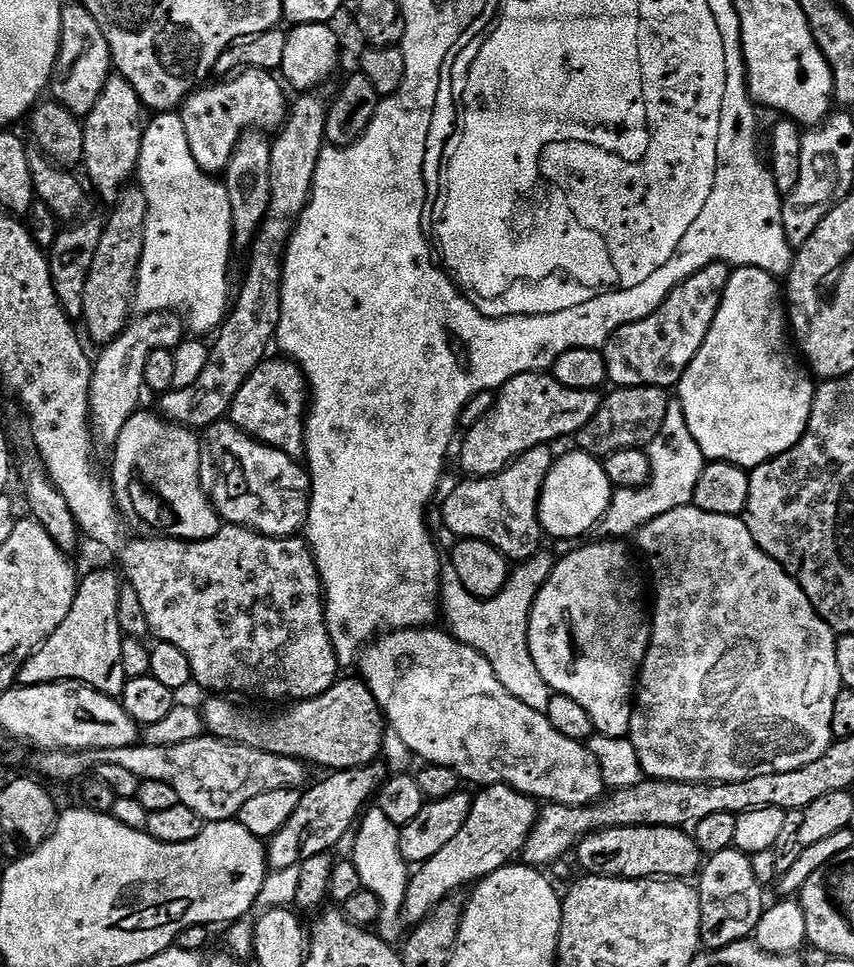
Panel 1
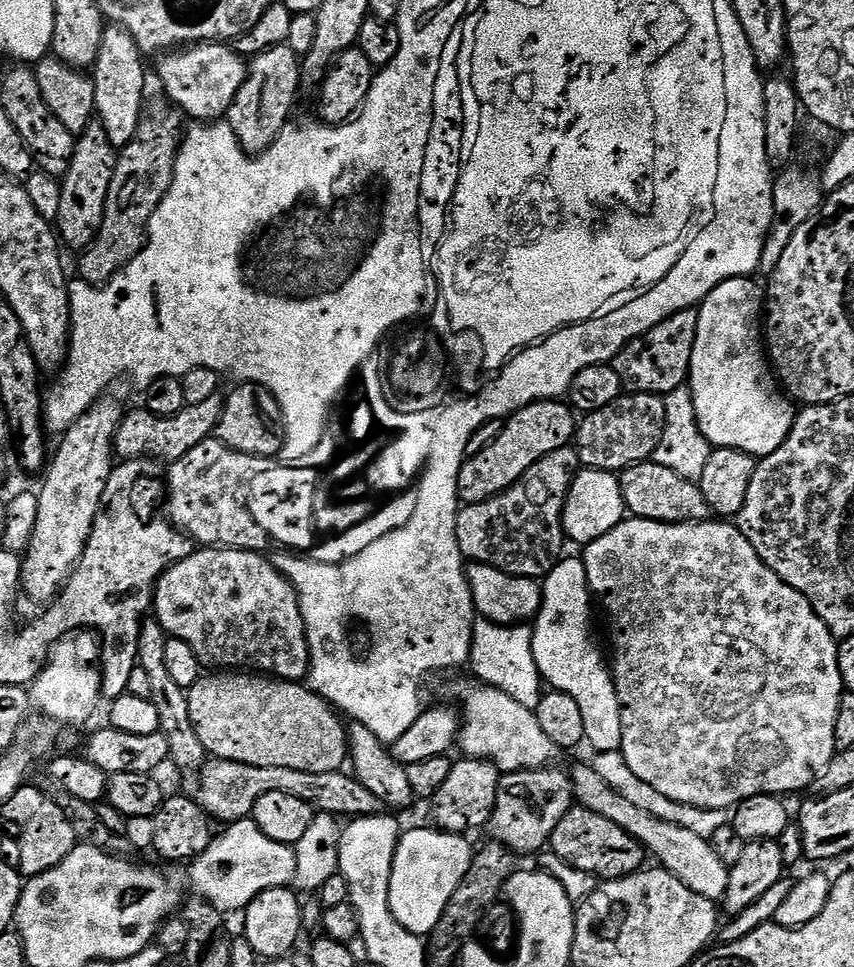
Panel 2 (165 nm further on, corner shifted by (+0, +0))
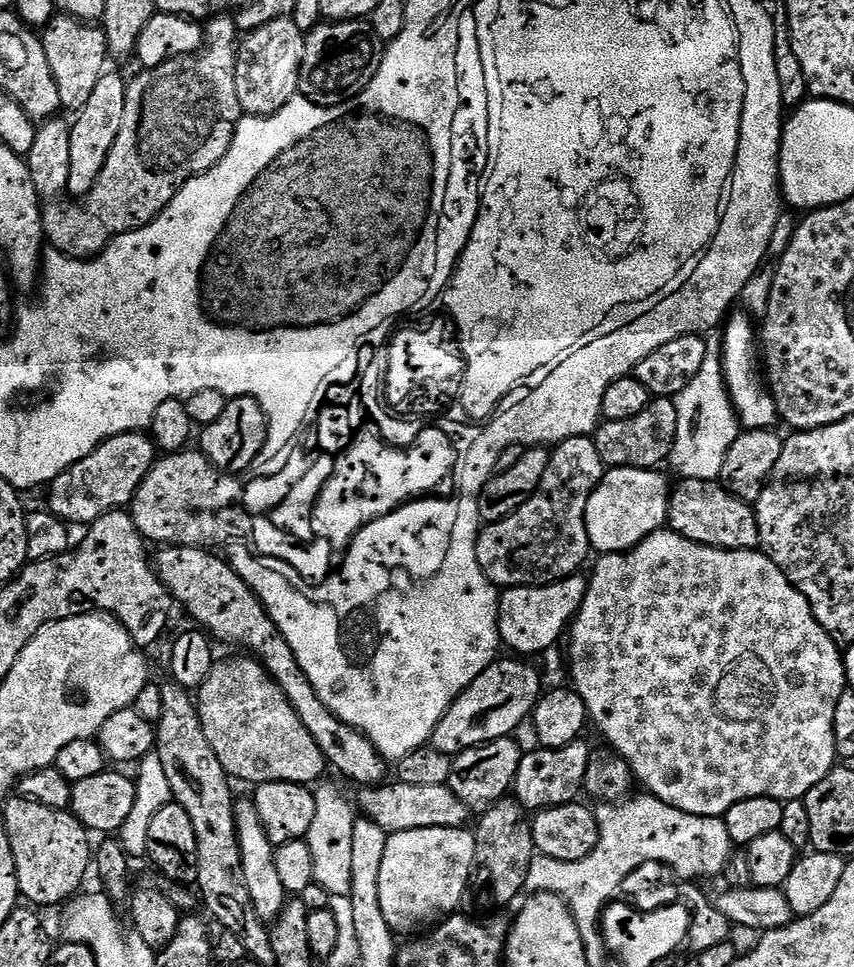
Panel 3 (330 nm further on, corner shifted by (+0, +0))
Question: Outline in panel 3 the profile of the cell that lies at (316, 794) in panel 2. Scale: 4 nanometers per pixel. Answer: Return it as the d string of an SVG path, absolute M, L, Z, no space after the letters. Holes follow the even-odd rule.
M385 782L363 789L358 808L387 834L406 830L430 830L431 828L463 828L469 822L468 807L447 784L442 786L406 786L399 782Z

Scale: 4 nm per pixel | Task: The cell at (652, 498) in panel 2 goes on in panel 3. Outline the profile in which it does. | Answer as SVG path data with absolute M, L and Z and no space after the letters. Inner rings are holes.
M680 480L671 491L668 504L669 529L690 542L726 550L760 548L760 531L753 505L730 494L714 480Z

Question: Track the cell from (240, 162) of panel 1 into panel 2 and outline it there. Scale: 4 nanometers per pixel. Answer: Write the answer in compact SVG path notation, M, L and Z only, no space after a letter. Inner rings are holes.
M279 44L262 54L251 57L248 77L238 90L230 106L226 122L234 130L240 145L249 154L265 152L278 138L278 134L290 123L288 116L296 104L296 95L302 92L300 66L302 60L287 44Z

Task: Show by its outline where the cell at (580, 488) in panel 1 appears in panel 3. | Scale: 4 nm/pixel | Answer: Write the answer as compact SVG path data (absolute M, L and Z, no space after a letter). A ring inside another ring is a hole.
M614 468L604 473L604 479L590 494L590 502L586 506L586 530L588 542L597 553L628 552L638 546L650 534L661 531L668 524L668 504L670 484L663 476L663 471L646 468Z

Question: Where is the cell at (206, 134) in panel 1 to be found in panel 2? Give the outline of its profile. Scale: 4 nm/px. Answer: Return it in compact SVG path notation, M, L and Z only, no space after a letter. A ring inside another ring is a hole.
M205 42L191 46L181 47L179 50L169 51L159 57L160 65L156 72L160 75L160 84L169 101L179 108L185 117L196 122L220 122L225 119L242 86L242 82L248 77L249 61L240 56L231 46L224 42Z

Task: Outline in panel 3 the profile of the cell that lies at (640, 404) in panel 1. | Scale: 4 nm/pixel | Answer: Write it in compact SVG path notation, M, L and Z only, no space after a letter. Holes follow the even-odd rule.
M652 398L645 409L632 418L623 418L622 421L604 420L597 427L594 439L598 446L598 458L602 458L605 469L656 470L667 461L674 446L674 434L678 434L678 410L675 399Z

